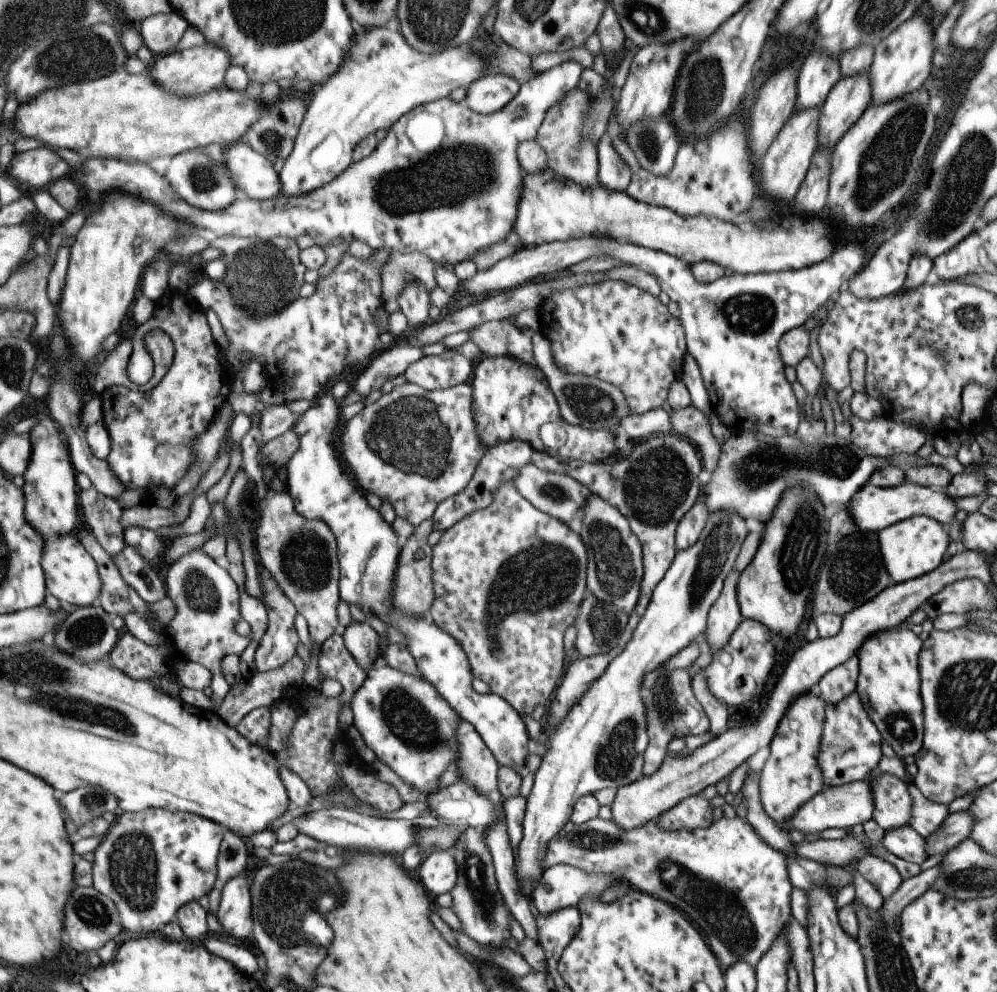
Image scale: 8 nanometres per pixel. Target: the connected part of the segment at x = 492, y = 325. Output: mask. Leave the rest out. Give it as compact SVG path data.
M507 319L487 321L481 326L469 330L470 342L473 342L483 357L497 358L509 356L525 366L535 366L532 356L529 328L515 328Z

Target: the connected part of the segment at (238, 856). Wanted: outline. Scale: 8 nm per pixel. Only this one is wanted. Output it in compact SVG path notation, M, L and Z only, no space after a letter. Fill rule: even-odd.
M227 830L222 842L221 854L219 856L219 880L212 892L207 895L209 898L209 911L217 914L220 907L221 892L225 884L247 870L247 862L252 853L249 842L235 832Z

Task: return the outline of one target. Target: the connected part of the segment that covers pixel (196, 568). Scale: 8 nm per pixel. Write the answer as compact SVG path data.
M202 551L189 552L168 566L163 575L168 597L177 604L177 616L167 626L165 636L184 660L201 664L213 672L212 710L218 713L232 690L227 678L226 661L231 654L240 657L251 642L251 636L240 636L235 630L241 620L237 582L225 567Z

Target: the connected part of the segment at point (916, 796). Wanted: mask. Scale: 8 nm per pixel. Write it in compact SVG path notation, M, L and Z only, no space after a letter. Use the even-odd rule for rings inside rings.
M912 779L905 782L909 798L911 798L911 822L909 827L923 839L933 834L949 814L947 805L930 802L924 798L912 784Z

